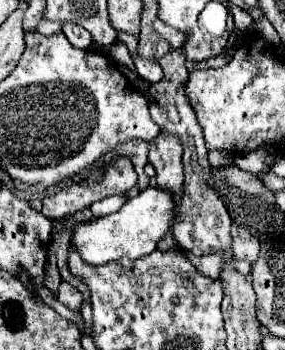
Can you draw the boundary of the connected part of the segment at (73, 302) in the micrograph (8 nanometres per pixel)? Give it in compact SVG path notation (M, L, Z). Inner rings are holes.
M62 282L62 298L60 302L72 310L80 310L80 292L68 282Z

